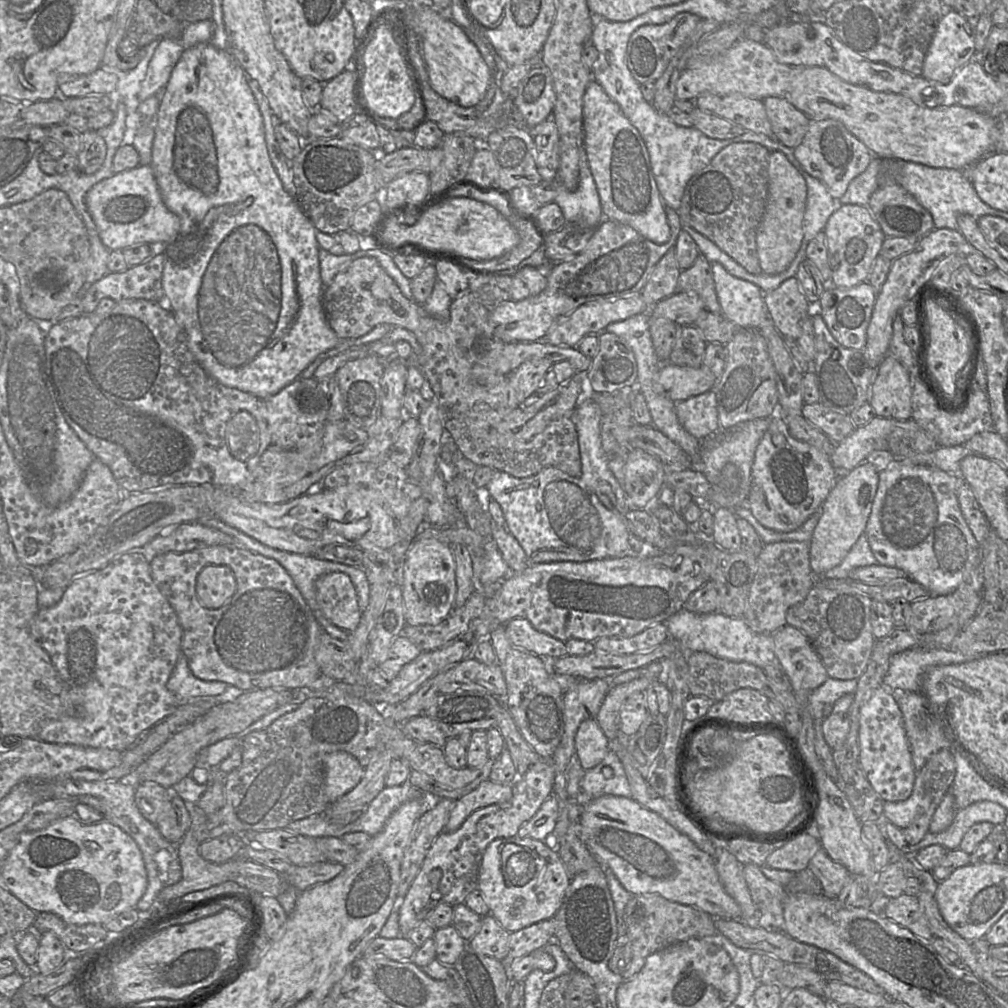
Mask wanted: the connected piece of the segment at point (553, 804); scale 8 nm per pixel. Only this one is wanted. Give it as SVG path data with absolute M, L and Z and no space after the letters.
M554 795L547 798L535 813L517 832L517 837L544 841L553 833L559 816L559 802Z

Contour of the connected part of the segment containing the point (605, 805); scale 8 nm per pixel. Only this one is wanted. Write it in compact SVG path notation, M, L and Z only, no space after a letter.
M603 795L599 798L596 798L582 808L580 824L581 833L578 833L578 836L580 840L583 842L583 844L586 846L588 851L592 854L592 856L595 857L599 864L603 866L603 868L610 870L616 876L616 878L619 880L622 886L632 895L657 894L669 901L676 902L682 905L696 907L710 914L714 918L741 920L740 907L734 901L734 899L732 899L727 894L727 892L721 885L716 871L714 859L709 854L699 849L698 846L689 837L679 832L664 818L662 818L657 813L648 810L634 799L614 795Z

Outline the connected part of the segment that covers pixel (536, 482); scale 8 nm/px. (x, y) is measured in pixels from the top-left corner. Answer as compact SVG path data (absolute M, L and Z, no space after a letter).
M583 397L582 400L578 403L576 408L570 414L570 419L573 421L576 427L577 436L578 436L578 444L579 444L579 452L580 452L580 460L581 460L581 474L579 477L574 477L566 472L557 469L555 467L545 467L537 474L516 478L511 476L506 472L496 471L493 475L492 479L485 486L485 489L488 493L488 499L496 501L502 509L504 515L504 526L506 529L517 539L523 550L525 551L528 564L537 564L537 563L549 563L549 562L557 562L557 561L573 561L573 562L584 562L596 559L605 559L605 558L621 558L626 555L630 555L630 543L631 543L631 534L629 528L625 521L622 518L622 515L615 509L613 504L613 509L607 508L598 498L596 493L598 493L599 483L604 481L601 477L597 476L593 471L593 452L597 450L597 439L600 437L600 420L601 420L602 411L599 405L595 400L588 397Z

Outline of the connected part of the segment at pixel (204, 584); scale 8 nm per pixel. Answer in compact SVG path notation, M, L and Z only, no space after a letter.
M224 565L204 567L196 581L196 595L202 606L217 609L227 603L236 591L232 570Z

